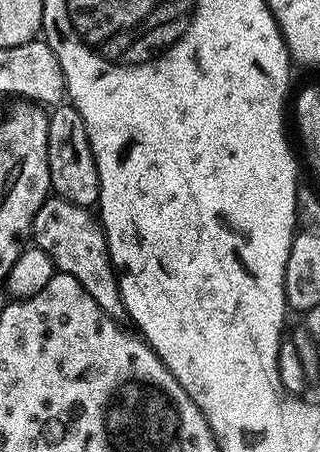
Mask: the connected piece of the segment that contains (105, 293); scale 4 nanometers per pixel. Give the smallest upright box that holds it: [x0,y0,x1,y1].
[31,197,126,320]

